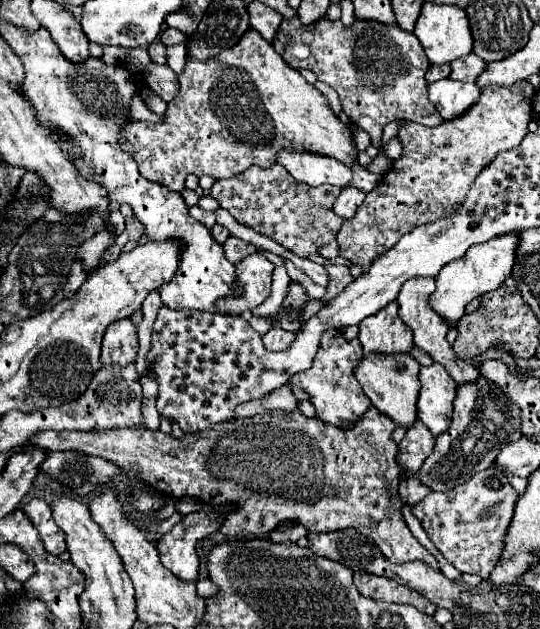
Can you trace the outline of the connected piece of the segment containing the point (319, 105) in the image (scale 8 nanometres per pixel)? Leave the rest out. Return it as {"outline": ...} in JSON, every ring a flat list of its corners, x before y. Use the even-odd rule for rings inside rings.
{"outline":[[249,30,231,50,223,50,221,54,205,62,189,56,183,74,179,74,179,86,179,94,171,102,167,102,163,122,129,122,119,132,121,148,135,158,139,174,149,182,181,192,187,174,195,174,199,178,211,176,215,180,221,180,237,176,253,164,261,168,271,168,277,162,277,152,281,148,329,156,349,168,357,162,357,148,351,128,333,114,327,98,315,86,311,86,295,68,287,66,287,62,279,58,275,48,255,30]]}

